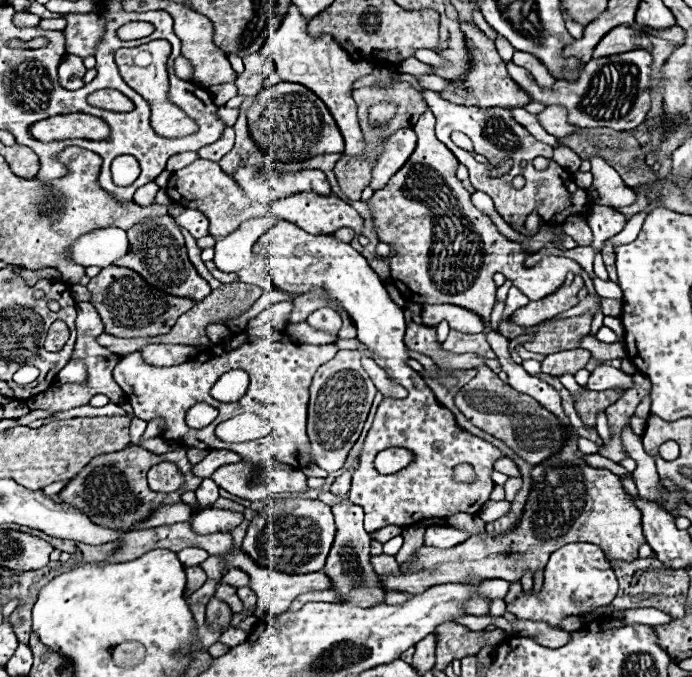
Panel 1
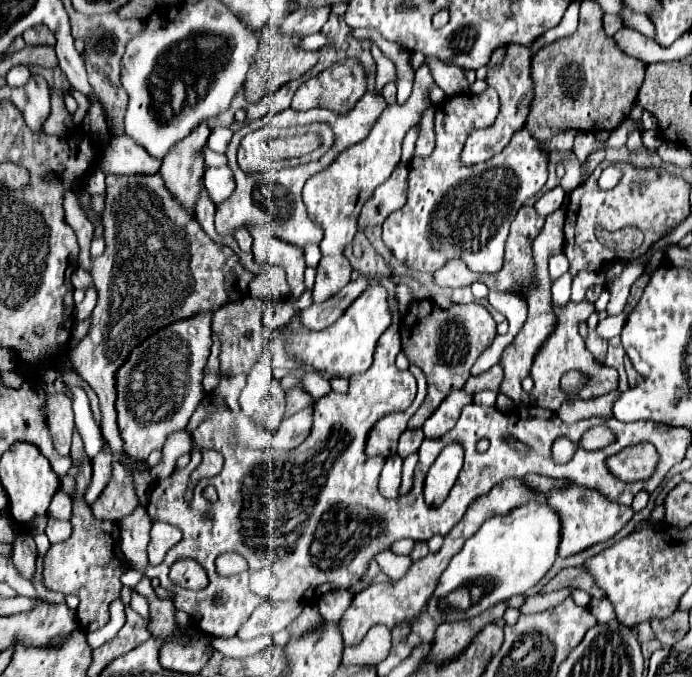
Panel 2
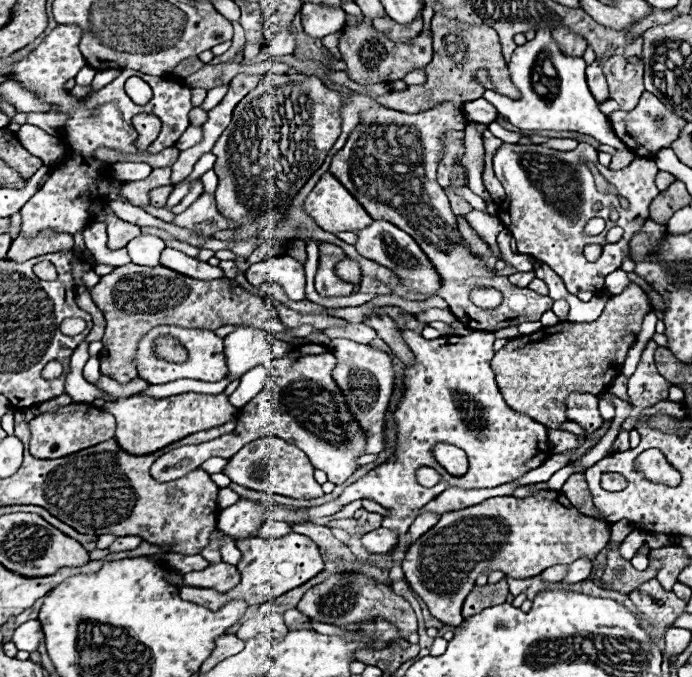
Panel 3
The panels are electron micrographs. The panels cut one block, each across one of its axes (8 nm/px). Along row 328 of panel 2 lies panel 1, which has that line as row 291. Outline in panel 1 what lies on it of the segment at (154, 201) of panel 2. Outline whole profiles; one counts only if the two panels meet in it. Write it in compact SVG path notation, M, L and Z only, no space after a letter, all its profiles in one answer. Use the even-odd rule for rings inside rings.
M112 266L102 268L98 276L94 276L88 286L90 290L90 302L96 306L96 310L102 316L104 330L118 338L148 338L148 336L162 336L172 330L176 320L196 304L188 298L176 298L170 294L164 294L156 288L150 288L142 276L128 268Z

